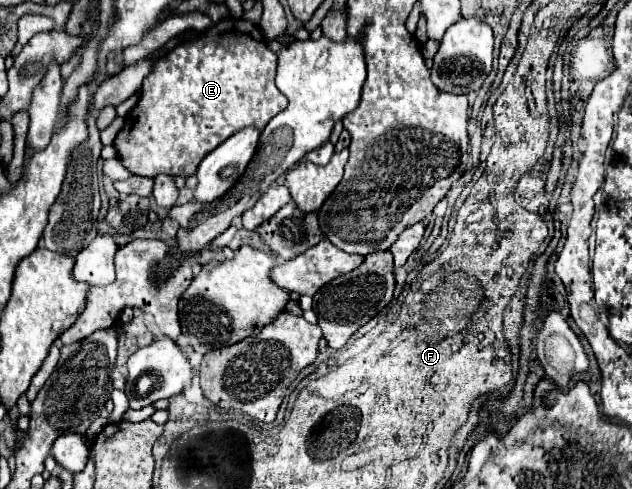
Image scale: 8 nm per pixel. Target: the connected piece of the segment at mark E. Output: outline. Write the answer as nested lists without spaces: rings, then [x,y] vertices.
[[[228,18],[214,24],[198,40],[178,44],[156,62],[156,70],[144,80],[138,104],[128,112],[124,130],[116,136],[114,148],[122,166],[136,176],[154,178],[158,174],[192,176],[198,164],[218,144],[242,128],[264,128],[288,104],[274,84],[276,54],[264,44],[258,26],[242,18]]]

